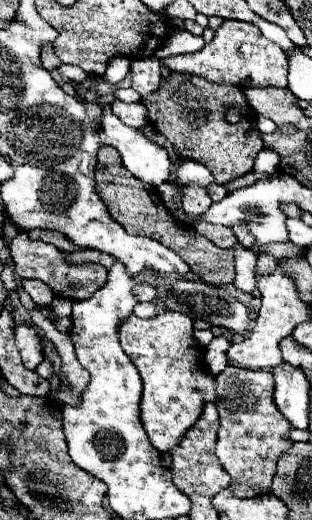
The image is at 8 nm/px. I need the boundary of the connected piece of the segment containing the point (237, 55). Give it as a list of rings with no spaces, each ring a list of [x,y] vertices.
[[[224,21],[210,43],[206,43],[200,51],[190,55],[174,55],[162,61],[170,71],[184,71],[202,75],[208,81],[214,83],[232,83],[238,87],[286,87],[286,75],[288,75],[288,61],[284,51],[262,37],[262,33],[242,21]]]

